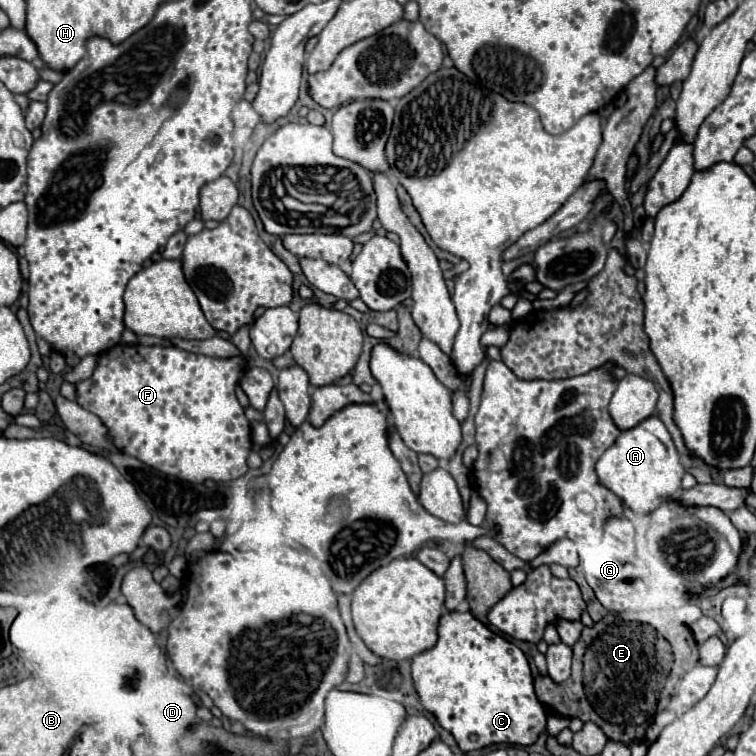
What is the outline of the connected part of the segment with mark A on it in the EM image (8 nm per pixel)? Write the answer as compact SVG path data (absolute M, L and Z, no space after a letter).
M650 415L636 427L620 433L616 443L598 459L596 473L600 483L614 491L634 513L648 513L662 501L678 495L680 481L686 471L662 419L658 415Z

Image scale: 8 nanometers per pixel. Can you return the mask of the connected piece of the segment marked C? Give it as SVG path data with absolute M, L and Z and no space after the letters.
M448 611L440 617L438 643L418 653L412 659L412 679L424 709L436 715L440 725L450 731L464 753L472 749L482 749L492 743L512 743L512 745L532 745L536 737L546 729L546 711L534 693L534 679L526 655L506 637L488 629L470 611Z

